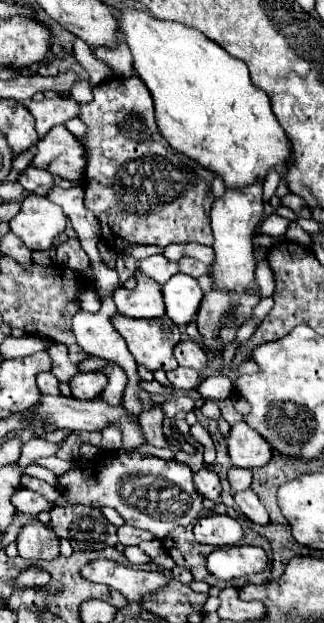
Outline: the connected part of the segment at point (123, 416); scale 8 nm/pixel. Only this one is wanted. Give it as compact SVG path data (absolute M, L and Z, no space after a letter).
M41 396L39 404L35 406L35 414L33 414L29 426L33 426L33 420L39 416L45 416L47 424L55 424L57 428L71 428L71 430L103 432L103 428L117 426L123 432L123 448L125 450L133 450L133 448L139 448L141 444L145 444L139 422L135 418L131 418L131 414L123 406L111 406L97 398L95 400L75 400L75 398L65 398L65 396Z

